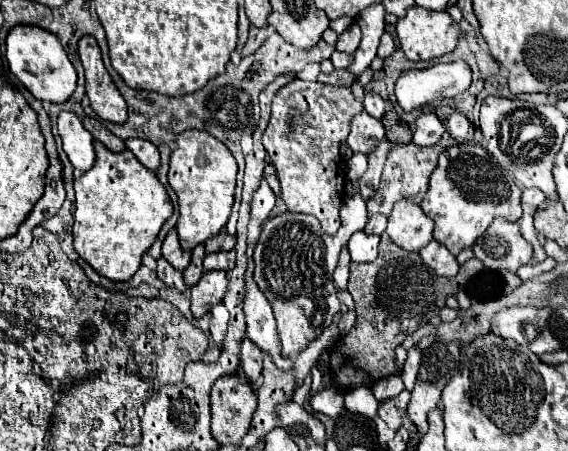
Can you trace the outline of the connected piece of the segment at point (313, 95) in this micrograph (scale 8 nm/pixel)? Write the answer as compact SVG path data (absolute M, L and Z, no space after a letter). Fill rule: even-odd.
M294 79L284 85L274 101L268 127L262 135L282 185L282 199L288 211L314 215L322 231L332 235L340 227L340 205L344 193L344 167L340 145L350 133L350 119L362 111L350 87L332 87L318 81Z

